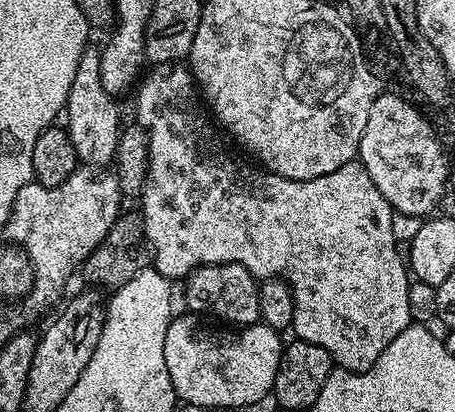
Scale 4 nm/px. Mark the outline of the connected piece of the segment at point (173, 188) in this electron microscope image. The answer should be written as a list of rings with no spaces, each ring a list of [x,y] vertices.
[[[185,62],[156,63],[149,69],[151,71],[147,70],[144,78],[137,84],[138,100],[134,103],[134,111],[138,114],[137,126],[141,127],[148,137],[148,173],[140,196],[140,202],[142,202],[140,214],[142,216],[142,228],[146,234],[146,242],[152,252],[154,270],[159,271],[168,280],[177,281],[178,279],[178,281],[182,281],[190,272],[195,271],[197,267],[206,266],[207,263],[235,263],[236,265],[244,265],[244,269],[248,269],[248,273],[252,273],[255,279],[259,281],[280,278],[290,286],[290,292],[294,298],[292,331],[298,334],[295,336],[301,342],[320,345],[320,349],[328,352],[335,364],[343,367],[346,371],[367,371],[369,367],[373,367],[380,357],[380,353],[384,353],[384,349],[388,349],[390,342],[412,323],[410,310],[408,309],[408,289],[412,279],[408,274],[403,252],[401,255],[398,252],[397,245],[394,244],[396,212],[384,197],[384,193],[380,193],[380,189],[376,189],[376,181],[372,181],[372,177],[368,175],[361,162],[358,161],[345,163],[340,165],[338,171],[308,181],[296,181],[288,177],[280,177],[276,173],[255,165],[253,162],[250,162],[251,164],[245,163],[240,156],[233,155],[218,140],[218,135],[214,132],[215,124],[204,106],[198,84],[194,82],[194,73]]]

